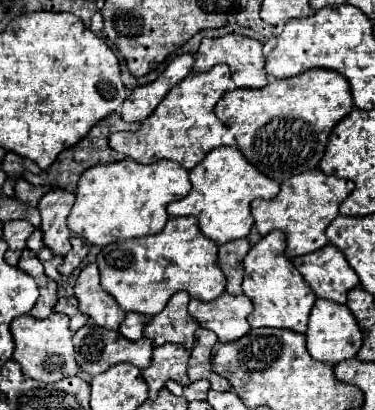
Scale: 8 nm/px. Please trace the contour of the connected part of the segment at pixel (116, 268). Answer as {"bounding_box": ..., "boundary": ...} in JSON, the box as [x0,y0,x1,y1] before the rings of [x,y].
{"bounding_box":[98,216,226,316],"boundary":[[[194,216],[170,218],[160,234],[114,242],[100,250],[98,268],[102,288],[114,296],[126,312],[156,316],[170,296],[186,290],[200,302],[212,302],[224,294],[226,278],[218,268],[218,246],[206,238]]]}

